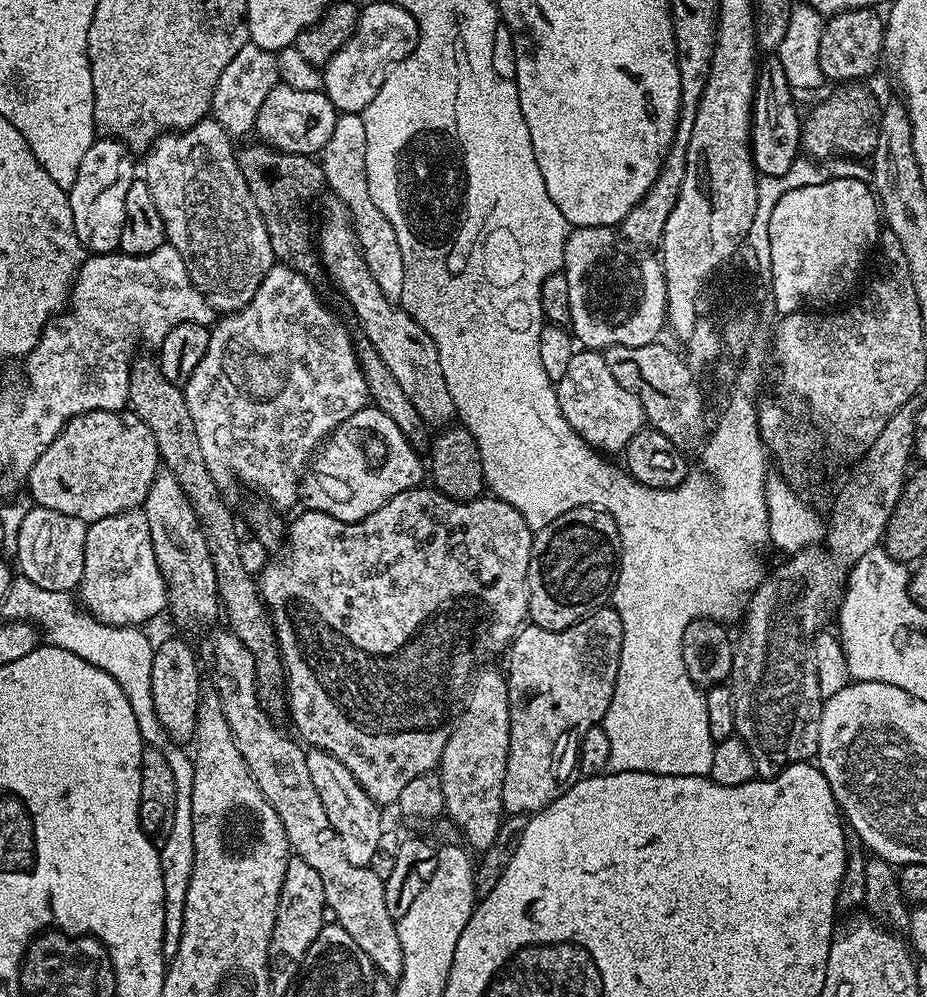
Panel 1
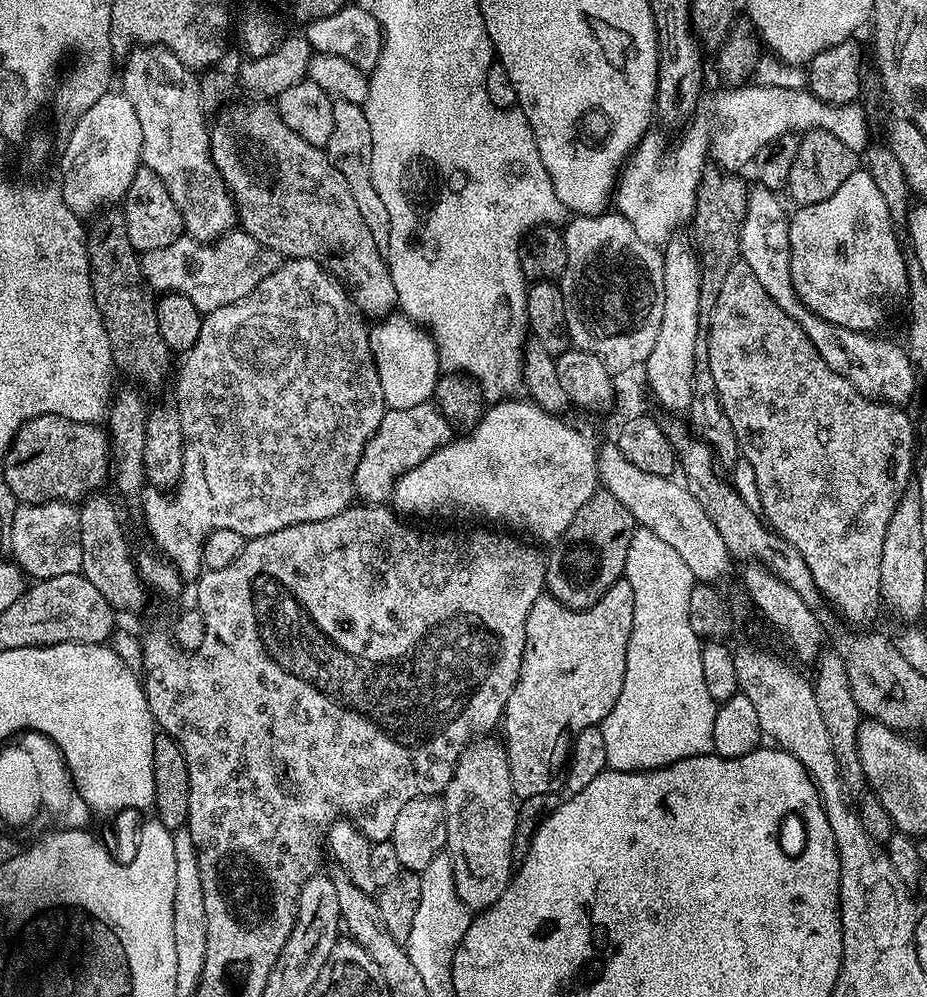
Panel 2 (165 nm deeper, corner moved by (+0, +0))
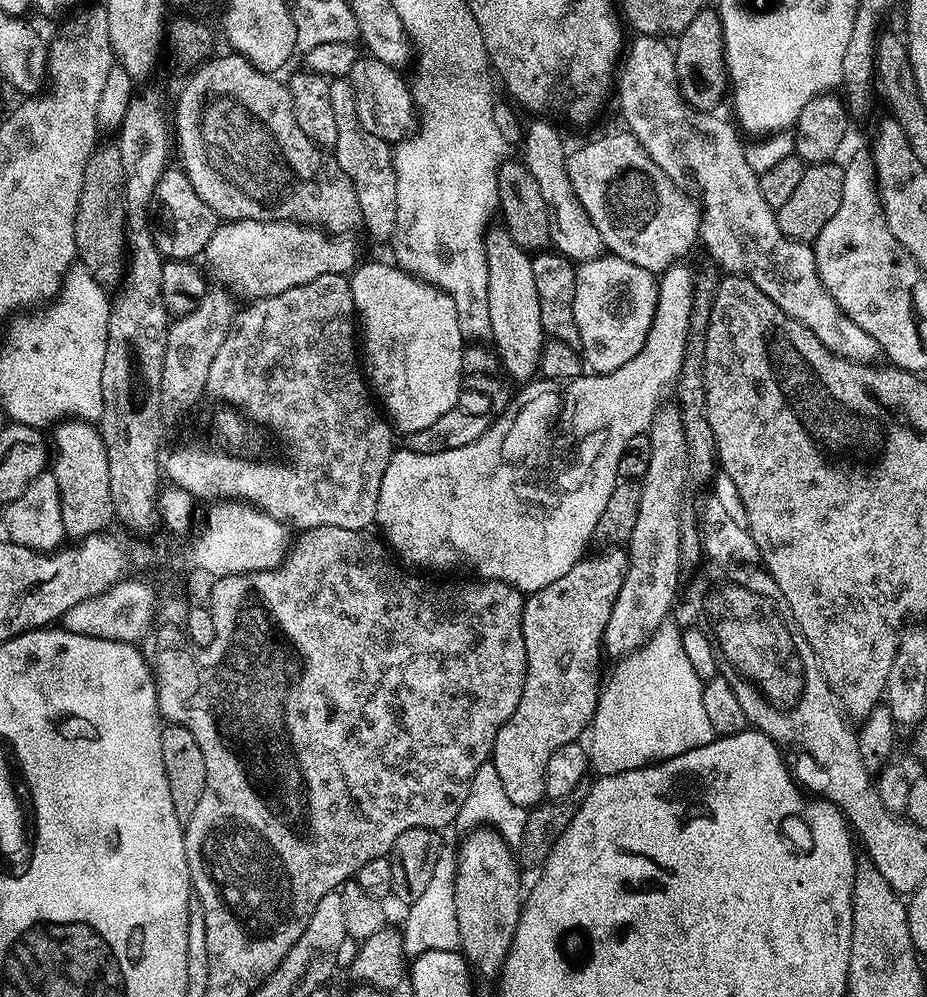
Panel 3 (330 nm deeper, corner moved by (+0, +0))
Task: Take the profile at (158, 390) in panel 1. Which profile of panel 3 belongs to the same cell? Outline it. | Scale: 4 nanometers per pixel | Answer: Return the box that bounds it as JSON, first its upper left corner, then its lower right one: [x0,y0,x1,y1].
[74,143,128,290]

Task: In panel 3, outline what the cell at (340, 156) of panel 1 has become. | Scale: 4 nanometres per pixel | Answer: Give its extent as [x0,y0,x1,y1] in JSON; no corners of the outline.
[329,78,398,241]

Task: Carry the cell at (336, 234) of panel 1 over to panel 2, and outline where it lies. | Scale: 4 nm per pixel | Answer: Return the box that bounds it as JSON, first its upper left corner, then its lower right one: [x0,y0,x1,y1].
[210,103,397,318]

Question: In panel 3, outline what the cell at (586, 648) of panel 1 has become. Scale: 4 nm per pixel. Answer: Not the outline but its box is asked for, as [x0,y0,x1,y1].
[490,546,628,810]

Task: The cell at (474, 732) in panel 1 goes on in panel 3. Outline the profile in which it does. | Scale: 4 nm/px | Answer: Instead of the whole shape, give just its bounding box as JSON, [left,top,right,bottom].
[454,827,522,981]

